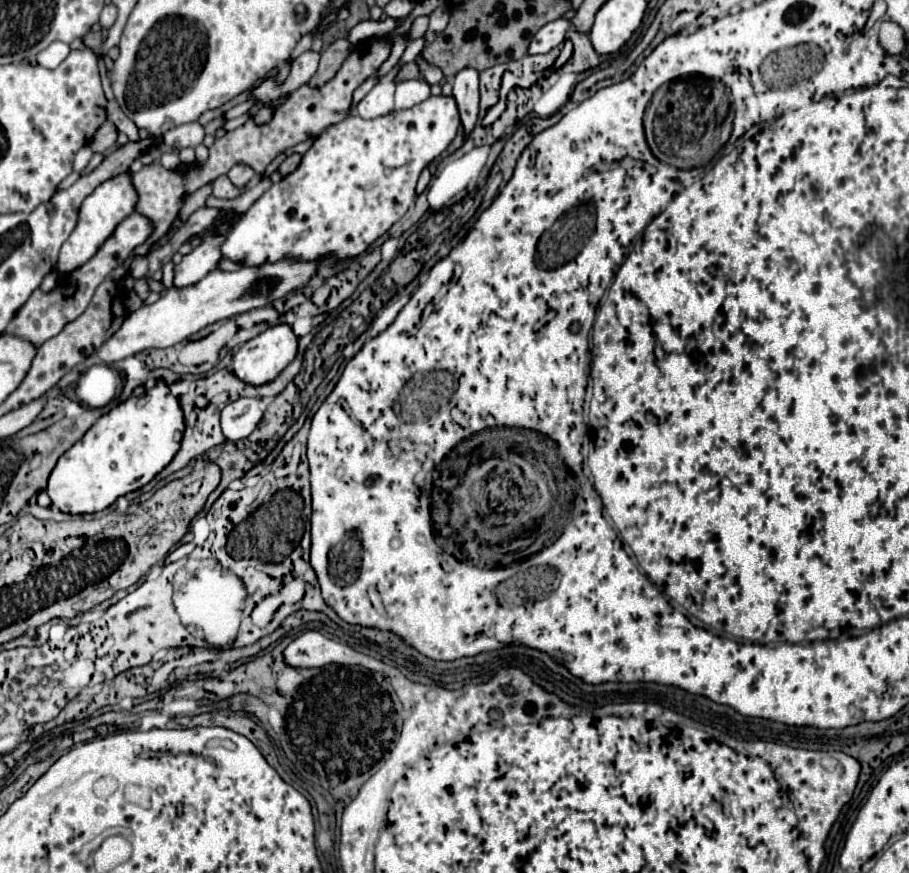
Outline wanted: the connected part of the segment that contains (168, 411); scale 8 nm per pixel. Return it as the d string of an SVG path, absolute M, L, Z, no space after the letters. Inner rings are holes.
M161 381L147 395L131 397L101 415L83 439L59 457L49 477L47 495L63 513L83 515L103 511L119 497L148 484L171 463L179 451L183 429L181 407Z

